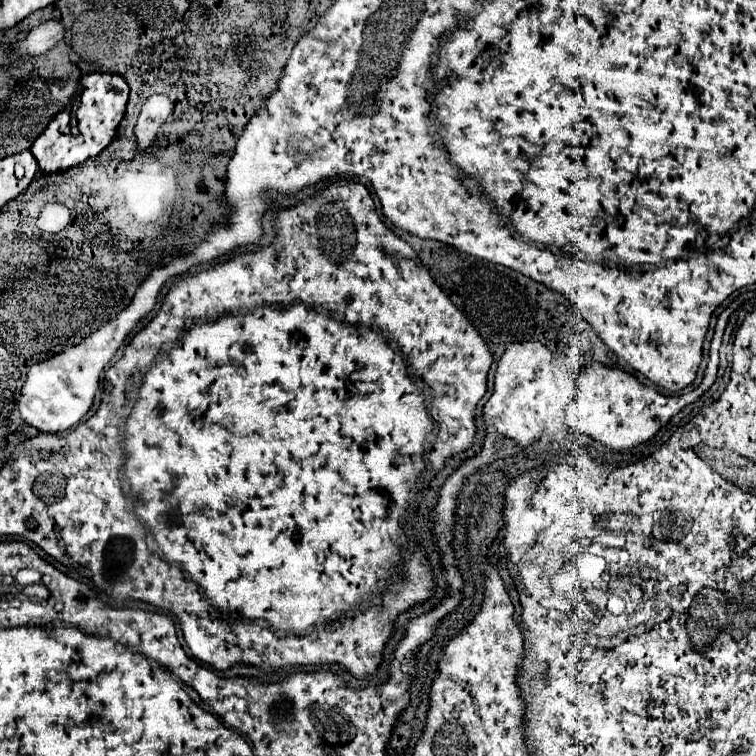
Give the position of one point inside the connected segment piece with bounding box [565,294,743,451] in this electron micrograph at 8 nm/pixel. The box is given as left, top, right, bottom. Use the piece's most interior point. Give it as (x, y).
(613, 407)

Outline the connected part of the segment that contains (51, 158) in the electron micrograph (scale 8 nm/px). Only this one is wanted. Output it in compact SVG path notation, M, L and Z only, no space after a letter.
M85 75L85 81L81 81L81 91L77 93L77 97L73 97L69 109L65 109L65 113L59 113L49 123L49 129L45 129L45 133L41 133L41 137L37 137L37 141L29 149L39 163L39 171L45 177L69 171L83 161L97 157L107 145L111 145L117 135L117 127L125 117L127 95L129 87L119 75Z

